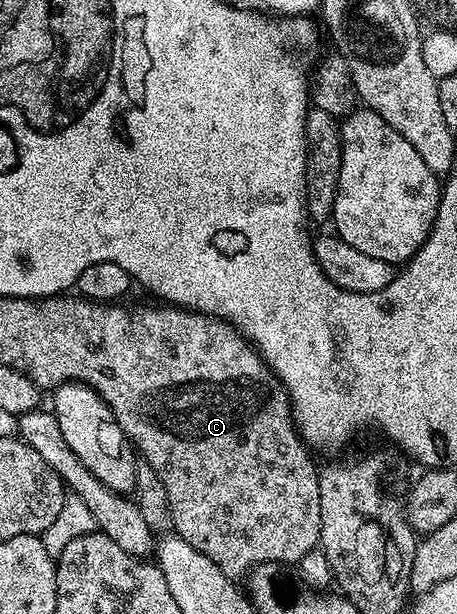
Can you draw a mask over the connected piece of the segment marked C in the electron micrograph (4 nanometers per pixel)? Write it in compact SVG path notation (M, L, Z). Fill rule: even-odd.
M93 300L81 301L81 314L87 314L87 322L91 320L91 316L95 316L93 320L97 324L93 324L93 328L99 328L93 330L91 338L95 346L91 352L87 352L87 364L81 368L81 372L77 372L76 380L72 376L59 376L59 380L55 380L55 389L63 384L84 384L104 400L115 415L115 421L131 441L134 451L141 457L142 463L149 465L165 485L165 494L169 494L169 506L173 509L174 535L189 542L193 550L205 554L209 562L219 567L221 574L239 578L242 572L243 575L250 573L252 568L257 568L260 564L298 565L299 561L305 558L305 554L316 551L319 543L321 494L319 472L307 453L308 445L299 435L294 419L291 419L291 400L287 397L287 390L282 382L273 375L270 368L264 366L262 357L243 335L224 320L216 320L190 310L180 310L174 306L163 306L160 312L155 308L147 308L144 312L131 313L119 307L123 306L115 302L96 304Z

